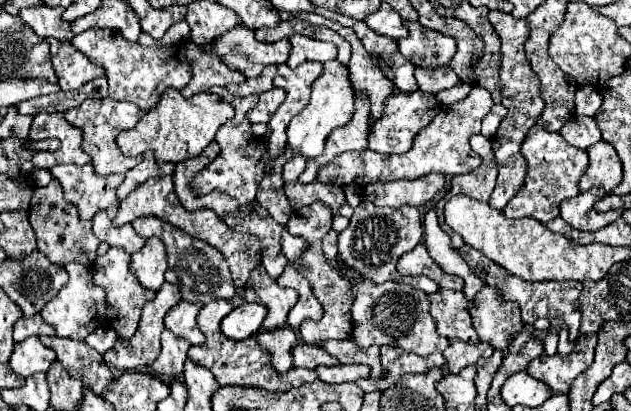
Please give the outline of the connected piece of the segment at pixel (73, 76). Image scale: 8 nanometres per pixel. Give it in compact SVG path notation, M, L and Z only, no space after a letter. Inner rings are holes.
M47 39L51 45L51 63L55 75L59 77L59 87L63 91L75 91L87 81L105 75L103 67L93 65L81 51L77 51L69 41Z

